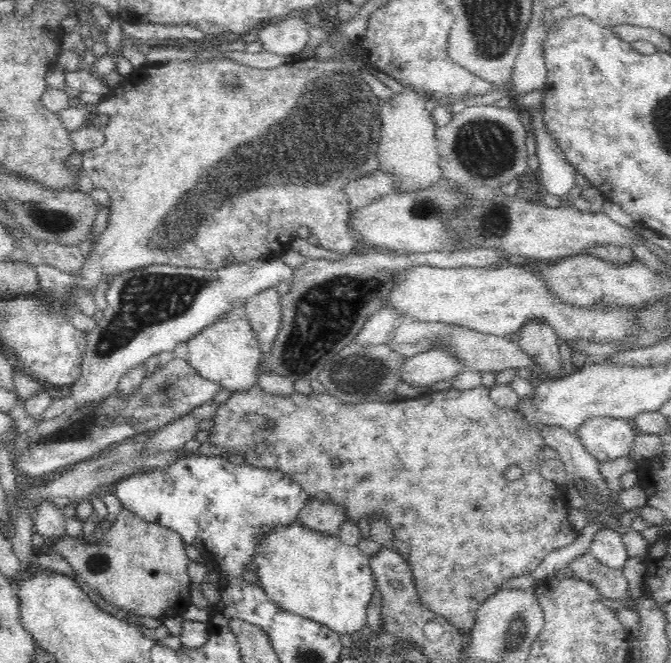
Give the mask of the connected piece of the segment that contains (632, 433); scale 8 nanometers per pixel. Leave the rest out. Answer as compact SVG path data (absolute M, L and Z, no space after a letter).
M604 416L584 420L577 433L588 453L600 462L629 455L637 435L631 419Z

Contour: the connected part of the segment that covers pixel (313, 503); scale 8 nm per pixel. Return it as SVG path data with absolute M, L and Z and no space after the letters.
M323 497L312 498L300 510L297 520L310 530L338 535L340 527L346 522L345 508Z

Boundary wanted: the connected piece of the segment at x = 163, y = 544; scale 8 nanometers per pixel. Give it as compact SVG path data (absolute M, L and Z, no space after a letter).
M123 507L113 525L97 543L90 544L83 535L77 537L66 535L54 541L53 545L35 553L38 555L57 554L65 558L76 573L76 579L86 582L112 606L124 609L134 616L151 616L164 621L166 618L182 615L191 605L191 584L187 570L189 559L184 548L186 546L178 532L161 524L146 521Z

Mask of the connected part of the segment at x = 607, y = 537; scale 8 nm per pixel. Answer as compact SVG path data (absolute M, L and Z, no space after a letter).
M602 526L602 529L596 532L595 537L588 549L596 560L603 563L604 566L622 570L628 555L626 548L622 543L622 537L617 534L614 529Z

